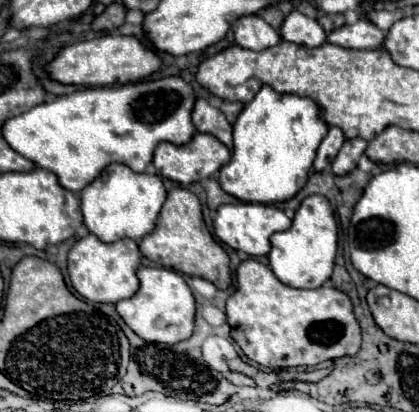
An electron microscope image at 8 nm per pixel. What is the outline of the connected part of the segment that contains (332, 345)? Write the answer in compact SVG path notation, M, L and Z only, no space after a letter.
M246 259L240 263L236 271L238 291L226 301L228 323L232 327L232 339L242 347L246 357L252 361L270 367L270 369L286 369L286 367L312 367L324 361L332 361L344 355L356 355L362 343L360 325L352 311L352 301L346 293L336 287L318 287L318 289L294 289L284 285L268 265Z

